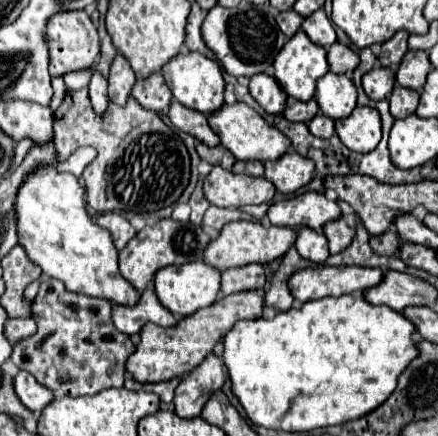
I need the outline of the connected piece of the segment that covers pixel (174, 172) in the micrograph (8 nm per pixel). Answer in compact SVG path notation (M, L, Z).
M88 89L68 91L62 105L54 113L54 145L60 161L70 157L78 147L92 145L98 151L98 157L84 169L84 185L86 185L86 201L92 209L104 211L132 211L132 213L152 213L162 207L174 205L182 191L190 181L190 155L184 141L158 117L158 113L150 113L134 101L128 99L126 107L110 103L104 117L96 115L92 103L88 99Z

